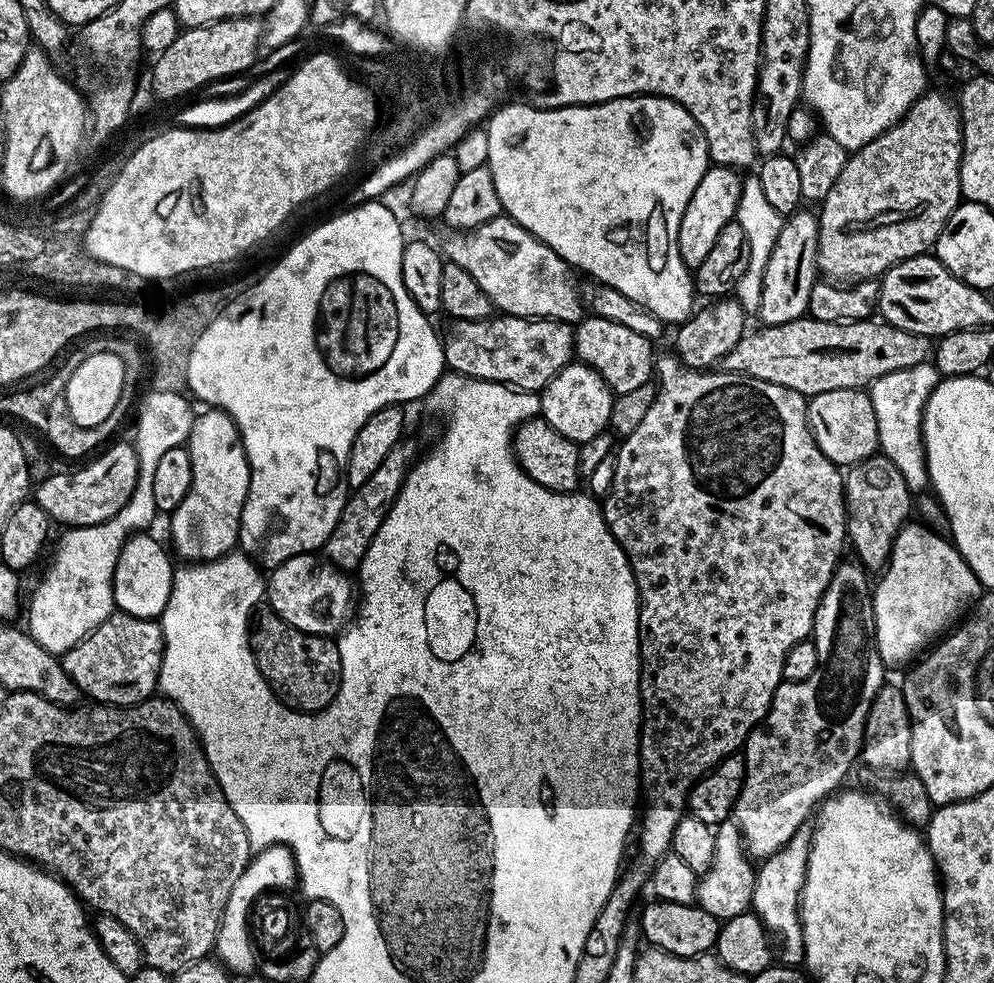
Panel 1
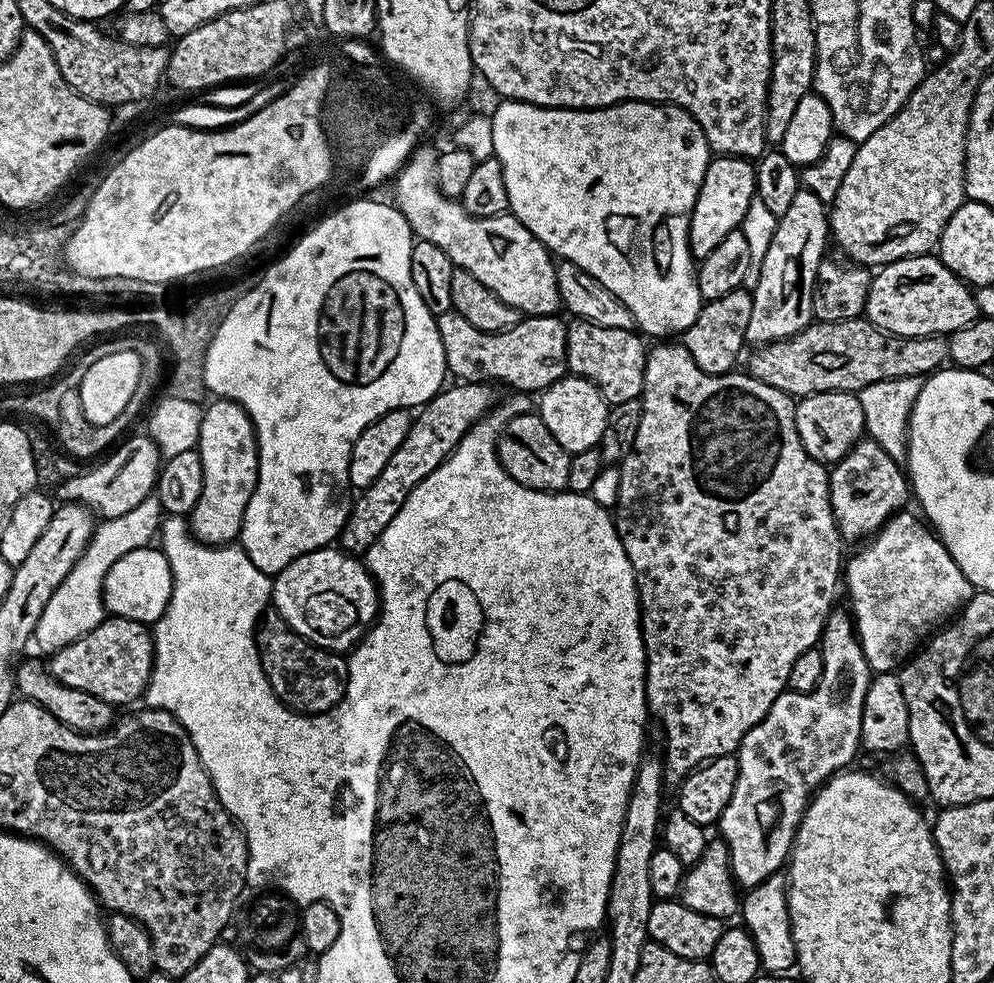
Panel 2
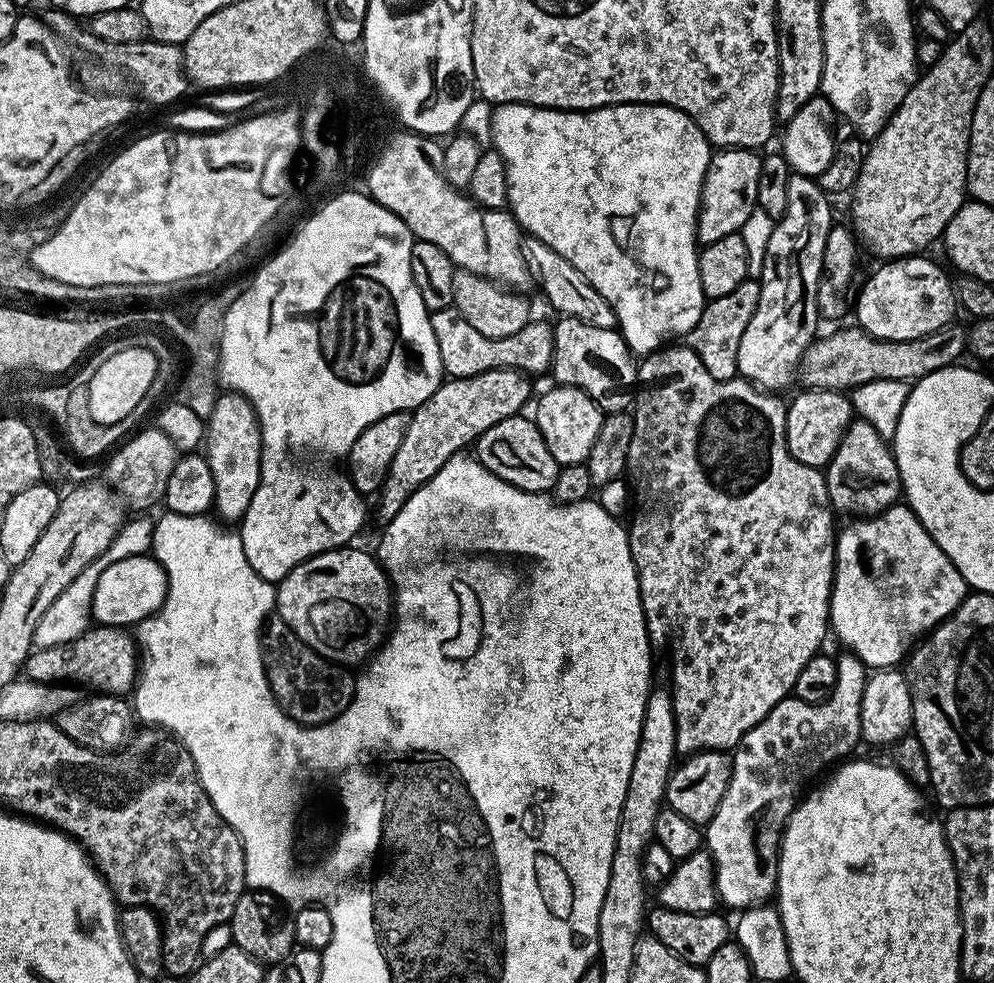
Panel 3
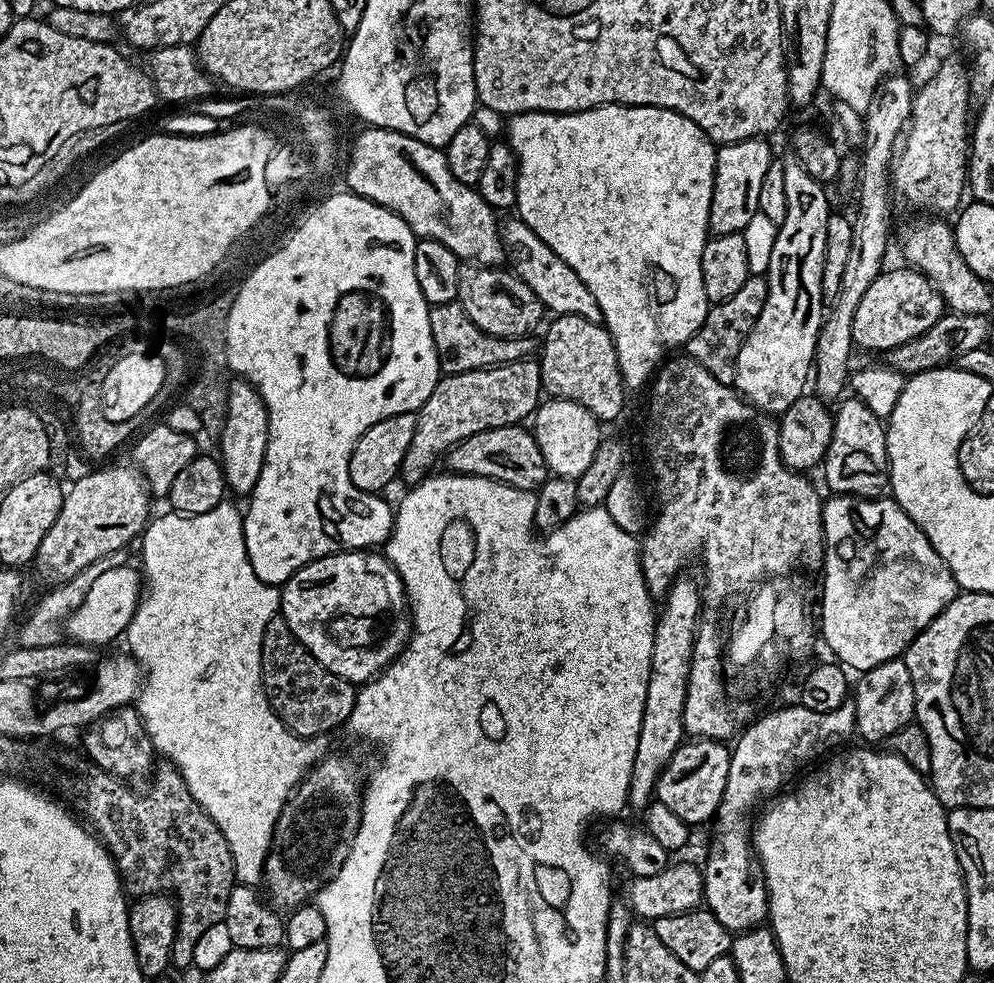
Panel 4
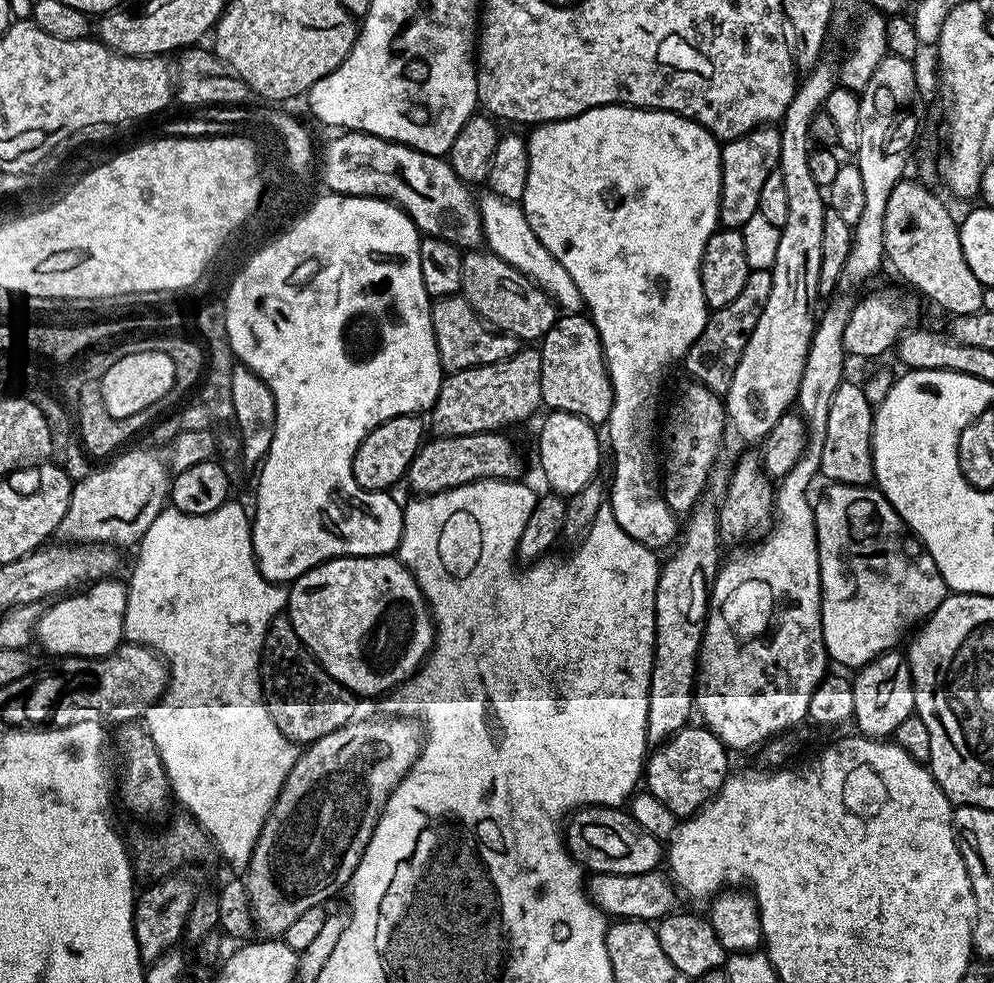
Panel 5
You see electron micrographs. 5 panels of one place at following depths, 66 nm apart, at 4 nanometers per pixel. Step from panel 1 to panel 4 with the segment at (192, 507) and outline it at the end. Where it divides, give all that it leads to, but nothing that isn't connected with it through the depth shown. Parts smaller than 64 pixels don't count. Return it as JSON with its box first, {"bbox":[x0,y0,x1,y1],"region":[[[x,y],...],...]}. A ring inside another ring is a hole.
{"bbox":[218,379,268,498],"region":[[[233,379],[228,385],[228,409],[224,431],[219,437],[218,459],[224,469],[224,483],[229,493],[237,492],[241,498],[254,490],[264,465],[268,445],[268,407],[258,390],[247,380]]]}

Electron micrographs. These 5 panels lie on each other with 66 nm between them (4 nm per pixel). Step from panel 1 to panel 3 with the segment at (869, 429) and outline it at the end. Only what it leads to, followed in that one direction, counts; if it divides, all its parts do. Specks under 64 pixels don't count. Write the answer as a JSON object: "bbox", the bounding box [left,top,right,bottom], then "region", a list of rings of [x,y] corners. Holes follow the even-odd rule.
{"bbox":[787,388,854,470],"region":[[[808,388],[803,391],[793,398],[792,404],[790,400],[787,405],[788,449],[792,456],[798,458],[798,462],[824,470],[838,450],[844,431],[852,425],[854,409],[851,399],[843,391],[831,388]]]}

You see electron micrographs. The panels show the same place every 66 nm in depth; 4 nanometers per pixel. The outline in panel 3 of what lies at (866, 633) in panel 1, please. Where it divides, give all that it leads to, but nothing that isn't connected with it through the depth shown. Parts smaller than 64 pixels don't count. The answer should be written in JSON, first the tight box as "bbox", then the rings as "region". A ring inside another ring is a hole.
{"bbox":[706,654,866,910],"region":[[[844,654],[844,657],[836,660],[836,670],[838,678],[828,700],[822,704],[807,704],[795,698],[778,702],[778,706],[774,706],[774,710],[770,710],[770,714],[766,714],[758,726],[741,738],[731,753],[730,786],[726,786],[726,794],[722,802],[718,802],[718,810],[706,826],[706,850],[712,856],[716,895],[723,907],[725,904],[728,908],[743,910],[773,899],[780,861],[780,838],[784,834],[785,824],[792,817],[792,811],[796,809],[798,797],[805,791],[804,783],[827,764],[835,765],[843,761],[849,755],[847,752],[856,743],[861,743],[860,703],[866,669],[859,658]]]}

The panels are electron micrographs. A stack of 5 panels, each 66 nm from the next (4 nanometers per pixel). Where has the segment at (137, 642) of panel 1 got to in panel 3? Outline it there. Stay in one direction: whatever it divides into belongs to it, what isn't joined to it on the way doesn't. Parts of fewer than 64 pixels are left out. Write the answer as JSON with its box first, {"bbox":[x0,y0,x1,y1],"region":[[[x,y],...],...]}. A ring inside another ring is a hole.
{"bbox":[23,626,138,694],"region":[[[92,626],[70,644],[36,648],[28,656],[23,675],[39,684],[55,685],[64,679],[76,684],[89,684],[104,694],[128,694],[138,679],[138,645],[131,631],[124,628]]]}

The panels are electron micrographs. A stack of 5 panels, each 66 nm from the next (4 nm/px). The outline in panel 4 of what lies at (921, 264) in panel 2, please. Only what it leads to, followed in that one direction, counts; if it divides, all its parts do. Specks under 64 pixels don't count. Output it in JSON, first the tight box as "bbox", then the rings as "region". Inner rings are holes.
{"bbox":[852,267,946,354],"region":[[[889,267],[881,272],[874,282],[870,282],[870,290],[862,294],[858,310],[854,310],[852,343],[857,349],[865,348],[868,352],[883,354],[894,346],[902,346],[902,342],[918,338],[944,315],[946,305],[942,294],[938,294],[931,282],[915,268],[903,267]]]}

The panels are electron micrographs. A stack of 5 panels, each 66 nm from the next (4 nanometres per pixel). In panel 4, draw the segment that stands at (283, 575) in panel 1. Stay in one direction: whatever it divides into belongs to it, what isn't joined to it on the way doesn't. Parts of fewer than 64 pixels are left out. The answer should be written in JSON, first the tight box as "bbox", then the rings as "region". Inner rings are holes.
{"bbox":[279,550,413,686],"region":[[[357,550],[355,552],[335,552],[333,556],[323,556],[314,562],[303,564],[280,588],[279,615],[284,617],[284,621],[288,623],[290,630],[298,638],[298,642],[302,642],[302,646],[306,646],[306,650],[310,650],[314,659],[322,666],[326,666],[326,670],[346,678],[351,684],[357,686],[363,686],[369,680],[376,679],[407,648],[408,639],[413,633],[408,597],[404,595],[404,583],[400,581],[400,575],[394,570],[392,563],[388,561],[387,555],[375,556],[376,554],[372,550]]]}

